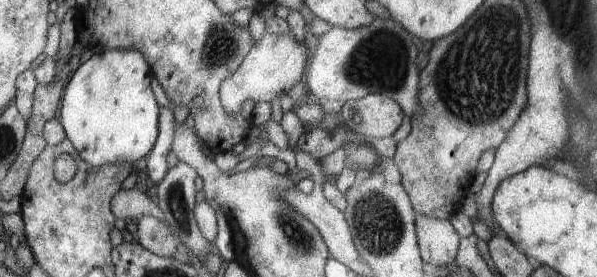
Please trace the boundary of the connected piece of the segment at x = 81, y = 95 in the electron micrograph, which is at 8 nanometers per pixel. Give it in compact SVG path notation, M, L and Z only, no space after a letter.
M113 49L93 54L68 77L60 102L60 125L87 164L133 163L154 145L158 104L151 90L153 75L144 56L136 50Z

